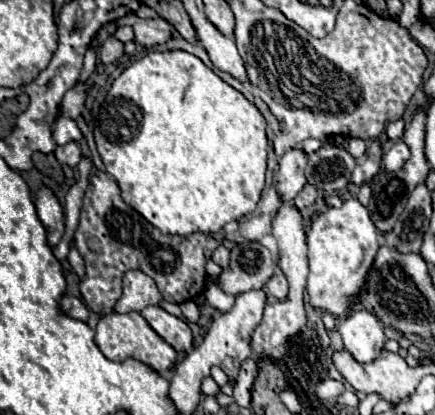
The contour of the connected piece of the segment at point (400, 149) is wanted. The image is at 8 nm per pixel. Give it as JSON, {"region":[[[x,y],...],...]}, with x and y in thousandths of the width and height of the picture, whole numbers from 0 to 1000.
{"region":[[[926,337],[903,342],[903,352],[899,352],[899,357],[890,361],[890,371],[885,371],[885,410],[890,410],[890,414],[922,410],[940,376],[945,376],[940,352],[936,352]]]}

